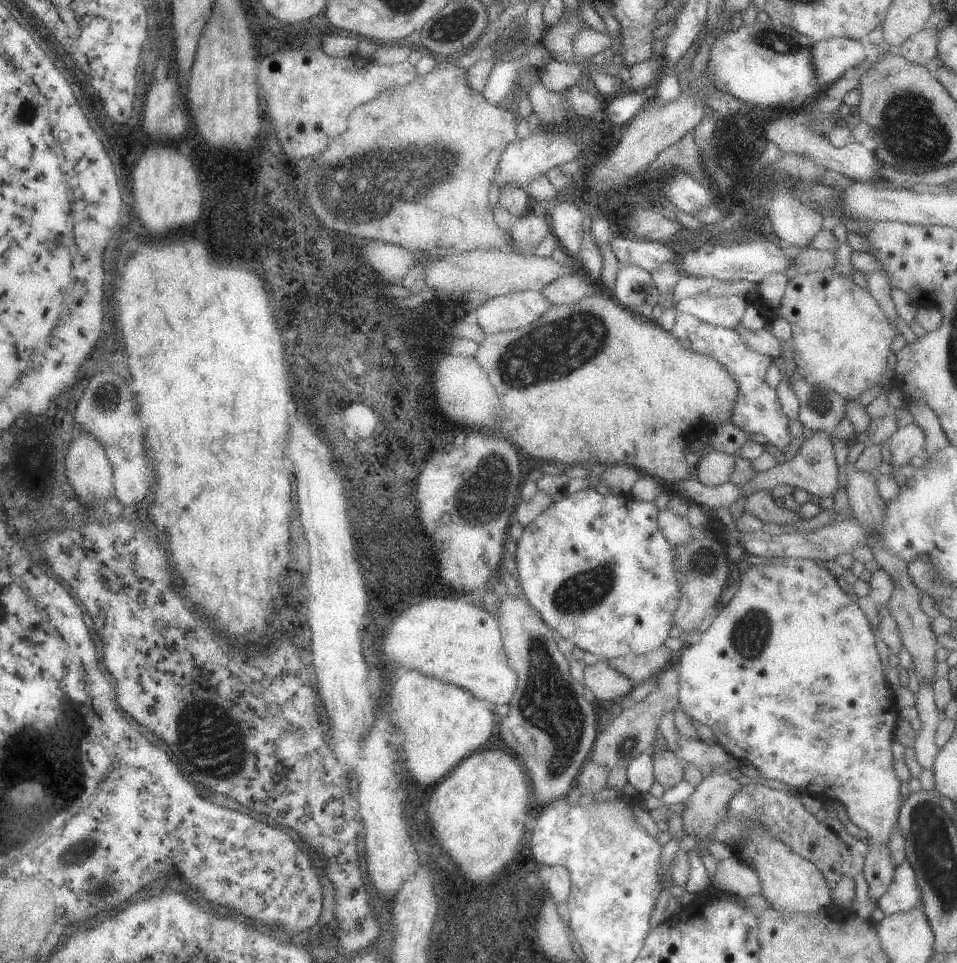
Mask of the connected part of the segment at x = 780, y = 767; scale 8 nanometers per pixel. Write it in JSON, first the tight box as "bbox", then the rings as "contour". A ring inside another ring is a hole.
{"bbox":[679,557,901,901],"contour":[[[770,557],[766,564],[750,565],[744,574],[741,574],[738,588],[733,597],[719,609],[710,627],[701,634],[696,644],[686,644],[679,662],[679,704],[686,716],[702,722],[713,730],[716,742],[720,743],[739,762],[750,762],[758,770],[758,780],[778,780],[790,785],[794,790],[807,790],[810,784],[818,784],[824,788],[836,786],[846,788],[850,784],[850,808],[846,809],[849,819],[862,830],[870,835],[872,844],[862,872],[868,894],[872,900],[877,901],[888,888],[894,874],[890,854],[886,844],[892,832],[898,831],[897,820],[901,807],[900,784],[895,770],[893,769],[892,743],[895,727],[899,717],[894,706],[894,694],[890,685],[886,685],[886,678],[880,665],[880,656],[876,650],[874,628],[860,605],[837,583],[837,578],[824,567],[824,563],[802,557]]]}

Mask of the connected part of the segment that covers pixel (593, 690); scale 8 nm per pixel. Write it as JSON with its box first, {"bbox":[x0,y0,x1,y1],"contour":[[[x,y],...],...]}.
{"bbox":[581,658,639,702],"contour":[[[602,658],[593,665],[585,666],[581,683],[590,698],[595,698],[598,702],[617,700],[639,685],[617,670],[611,669]]]}

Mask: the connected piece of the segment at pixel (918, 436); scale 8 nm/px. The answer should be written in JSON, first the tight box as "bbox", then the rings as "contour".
{"bbox":[887,422,924,468],"contour":[[[914,422],[912,425],[897,428],[887,440],[892,454],[893,468],[915,463],[922,458],[924,452],[924,431]]]}

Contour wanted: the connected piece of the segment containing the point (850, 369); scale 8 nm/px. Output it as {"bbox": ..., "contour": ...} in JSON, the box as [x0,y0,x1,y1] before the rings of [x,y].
{"bbox":[778,268,895,402],"contour":[[[833,268],[796,273],[789,277],[785,293],[778,308],[778,316],[790,323],[792,336],[789,343],[793,352],[793,362],[806,382],[838,393],[846,402],[857,399],[868,388],[879,385],[881,376],[887,370],[888,356],[892,354],[895,338],[895,324],[880,308],[878,301],[866,288],[857,285],[848,275]]]}

